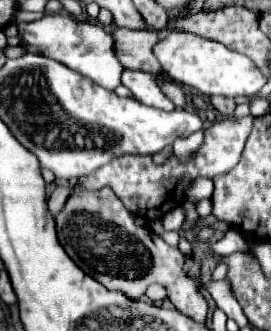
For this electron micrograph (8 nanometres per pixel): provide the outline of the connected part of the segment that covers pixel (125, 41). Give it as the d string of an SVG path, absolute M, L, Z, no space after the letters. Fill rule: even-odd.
M115 28L111 34L115 38L115 54L125 68L141 70L141 72L161 72L161 64L153 54L153 46L165 38L165 34L179 32L179 30L129 30L129 28Z

